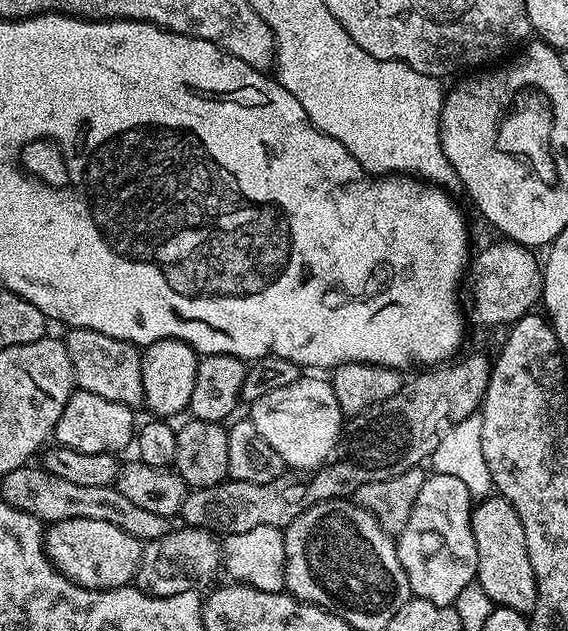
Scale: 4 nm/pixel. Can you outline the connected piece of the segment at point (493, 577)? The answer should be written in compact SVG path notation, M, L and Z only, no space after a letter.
M496 493L480 500L471 511L471 529L477 546L475 583L496 606L522 613L533 612L537 600L535 573L527 553L523 521L519 521L519 513L515 513L511 501L502 499Z

